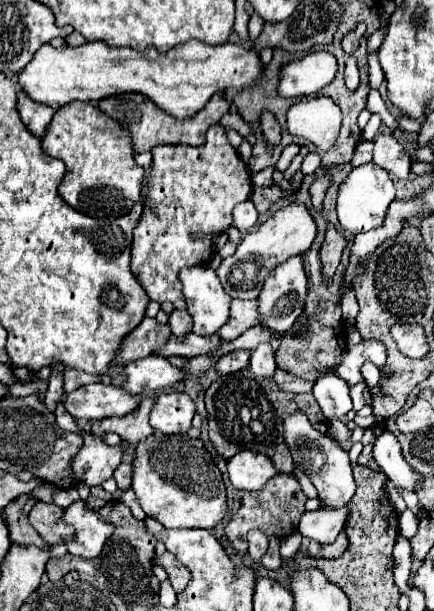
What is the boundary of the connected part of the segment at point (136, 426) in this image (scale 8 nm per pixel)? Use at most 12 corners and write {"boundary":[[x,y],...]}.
{"boundary":[[144,398],[134,414],[102,418],[92,424],[92,436],[108,432],[130,448],[152,434],[148,414],[154,400]]}

